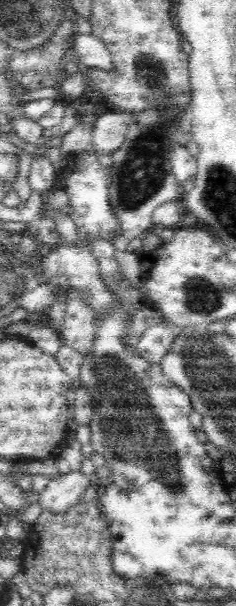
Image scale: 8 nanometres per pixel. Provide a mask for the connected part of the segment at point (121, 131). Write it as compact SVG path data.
M117 109L111 110L110 112L106 112L102 114L99 118L94 122L94 132L93 132L93 149L98 151L98 156L101 158L103 155L112 155L118 148L122 147L124 143L128 124L131 120L132 115L130 113L124 113L123 111L119 111Z

